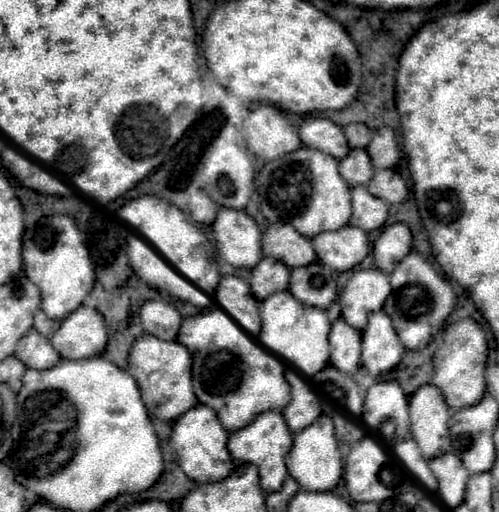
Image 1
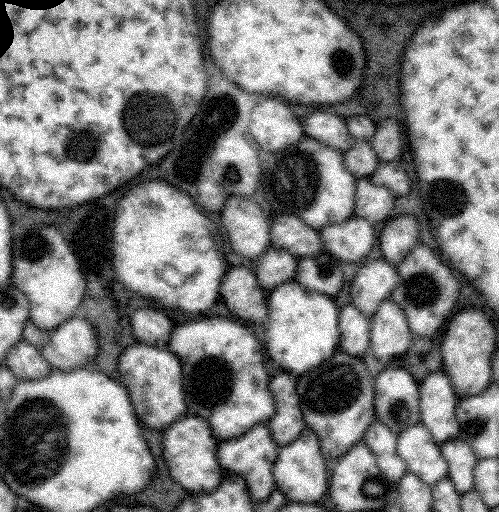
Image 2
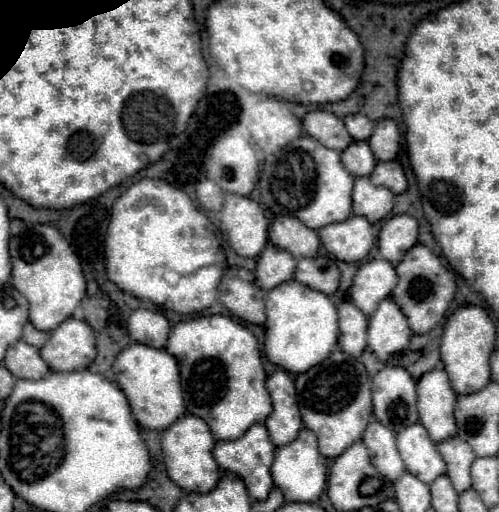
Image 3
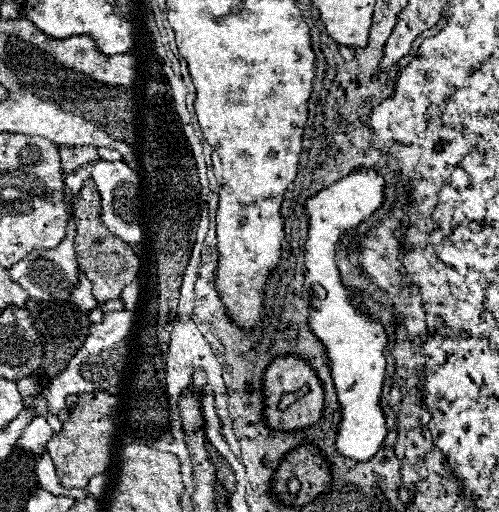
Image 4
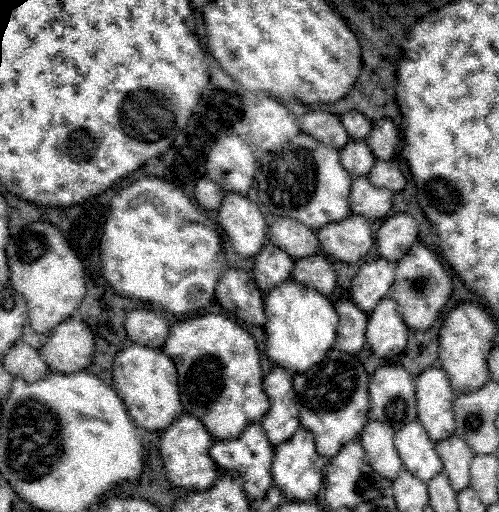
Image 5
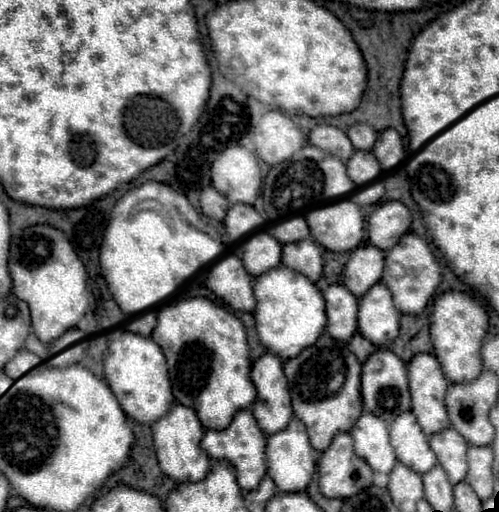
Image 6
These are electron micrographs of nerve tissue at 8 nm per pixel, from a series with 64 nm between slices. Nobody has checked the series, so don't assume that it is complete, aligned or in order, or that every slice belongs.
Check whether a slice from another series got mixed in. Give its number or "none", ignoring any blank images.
4

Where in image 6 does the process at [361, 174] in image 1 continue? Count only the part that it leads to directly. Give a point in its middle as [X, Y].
[363, 168]

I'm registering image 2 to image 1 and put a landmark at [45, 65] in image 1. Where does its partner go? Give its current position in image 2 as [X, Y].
[57, 52]

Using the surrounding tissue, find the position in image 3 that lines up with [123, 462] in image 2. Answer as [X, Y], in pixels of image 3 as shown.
[123, 462]

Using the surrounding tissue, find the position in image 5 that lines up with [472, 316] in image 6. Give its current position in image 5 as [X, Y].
[478, 326]

